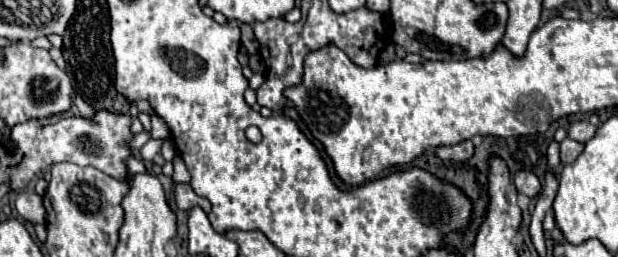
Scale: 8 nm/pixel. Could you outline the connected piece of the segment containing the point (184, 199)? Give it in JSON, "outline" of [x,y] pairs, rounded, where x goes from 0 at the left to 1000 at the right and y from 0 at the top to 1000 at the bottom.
{"outline":[[[306,712],[283,720],[283,782],[286,782],[286,805],[296,821],[306,821],[316,798],[322,798],[332,829],[341,821],[341,790],[332,767],[319,759]]]}

